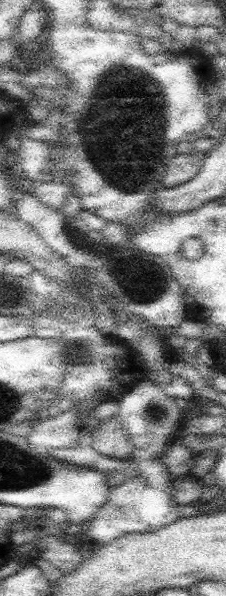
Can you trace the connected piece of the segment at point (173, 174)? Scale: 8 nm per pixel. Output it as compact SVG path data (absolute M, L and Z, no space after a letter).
M201 152L178 153L167 164L165 177L162 179L162 187L177 187L193 179L201 171L205 158L206 155Z

